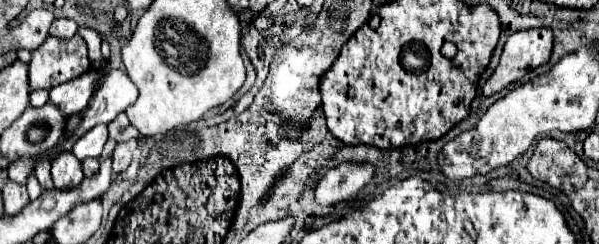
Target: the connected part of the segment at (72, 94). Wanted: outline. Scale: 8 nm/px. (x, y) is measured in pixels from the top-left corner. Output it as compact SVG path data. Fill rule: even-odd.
M105 68L89 70L81 78L73 78L65 84L59 84L57 88L51 88L49 102L59 106L59 110L63 110L63 114L67 114L67 116L81 112L83 108L87 108L91 92L93 92L93 84L99 80L99 76L103 72L105 72Z

